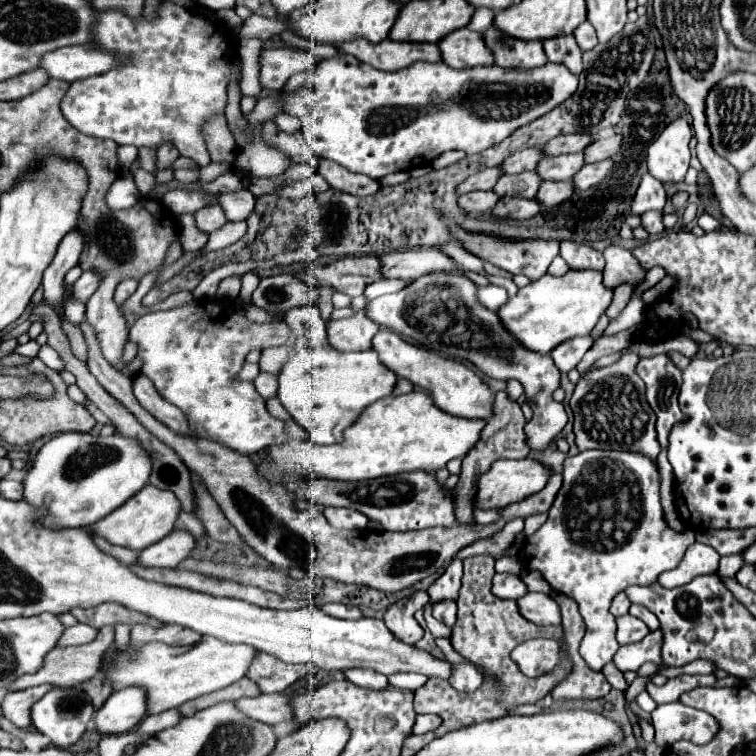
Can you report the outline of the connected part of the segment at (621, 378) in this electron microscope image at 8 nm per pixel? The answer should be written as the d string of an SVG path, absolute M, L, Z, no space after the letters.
M627 352L613 366L595 370L577 382L571 396L571 410L575 414L573 430L579 450L627 450L645 454L647 458L657 462L661 448L655 434L655 412L645 400L643 380L635 372L639 360L639 354Z

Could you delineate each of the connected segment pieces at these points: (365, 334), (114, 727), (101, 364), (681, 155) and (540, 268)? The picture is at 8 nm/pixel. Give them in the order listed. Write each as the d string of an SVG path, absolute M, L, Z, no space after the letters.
M361 308L351 318L327 322L327 342L339 352L371 350L371 338L377 330L379 324L367 316L365 308Z
M127 686L113 692L95 716L101 734L123 734L135 728L147 714L147 694L141 686Z
M83 320L79 324L83 338L87 342L87 366L91 374L99 380L99 384L113 396L117 398L125 408L129 408L135 418L151 432L155 434L161 442L171 446L181 460L185 462L187 468L197 472L201 480L205 482L207 490L215 498L215 502L221 506L225 518L237 528L243 544L251 546L255 552L259 552L267 562L271 562L277 568L291 570L291 568L301 568L309 572L311 576L319 578L331 578L335 582L345 582L345 584L355 584L355 586L369 586L381 592L399 592L405 590L419 580L437 574L463 546L479 540L479 538L489 538L497 530L505 526L507 520L511 518L527 518L531 514L547 512L561 488L561 474L553 474L547 482L547 486L531 494L529 498L515 502L513 506L503 508L503 518L493 524L477 524L477 526L453 526L449 530L441 528L425 528L425 530L413 530L413 532L379 532L371 528L363 530L341 530L333 528L323 512L317 510L305 510L305 512L295 512L293 510L293 494L289 494L281 484L271 484L267 482L255 468L255 464L247 458L241 456L233 450L227 450L227 446L213 442L209 438L183 438L161 426L157 420L151 418L151 414L137 402L131 390L131 378L109 366L101 354L101 346L97 342L93 326Z
M685 118L671 122L647 150L649 174L661 184L679 184L689 170L689 140L693 132Z
M449 224L449 232L453 234L455 242L459 242L465 250L475 254L477 258L481 258L505 272L523 274L529 280L537 280L543 274L547 274L551 260L559 254L559 242L561 242L557 238L503 238L503 236L493 236L493 234L479 234L479 232L469 232L455 224Z

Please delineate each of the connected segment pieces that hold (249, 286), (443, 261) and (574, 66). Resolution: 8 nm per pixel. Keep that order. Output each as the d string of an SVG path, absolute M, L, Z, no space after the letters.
M249 272L249 274L241 276L241 294L239 296L243 296L243 300L249 302L249 294L257 288L257 284L259 284L259 276L257 274Z
M397 248L379 256L383 278L411 280L437 270L457 270L457 264L437 248Z
M563 34L563 36L543 40L543 50L545 50L549 62L563 64L573 74L581 74L581 70L583 70L581 50L579 50L579 46L571 34L569 36Z

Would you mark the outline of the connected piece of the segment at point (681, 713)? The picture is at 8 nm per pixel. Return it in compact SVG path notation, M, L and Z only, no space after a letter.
M681 702L661 704L653 710L653 728L655 744L669 748L679 740L689 740L693 744L705 744L717 734L717 720L703 712Z

